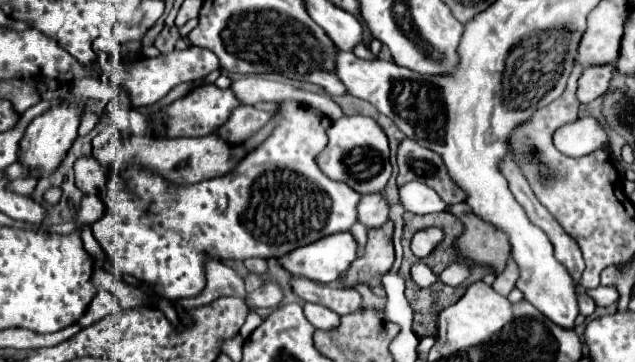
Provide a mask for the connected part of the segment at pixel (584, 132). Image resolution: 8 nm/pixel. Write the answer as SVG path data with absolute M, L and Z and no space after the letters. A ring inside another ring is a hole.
M590 116L570 122L554 132L554 146L566 156L586 156L606 144L606 130Z

